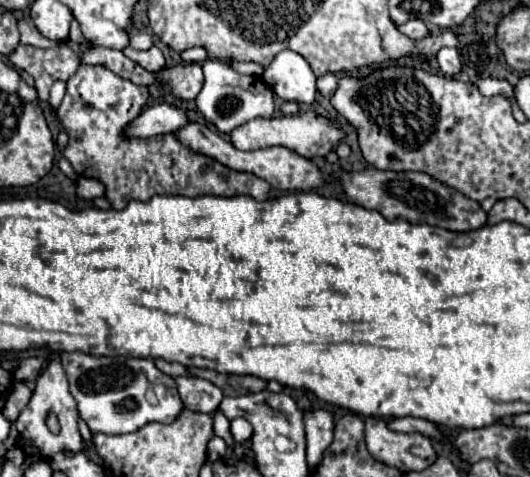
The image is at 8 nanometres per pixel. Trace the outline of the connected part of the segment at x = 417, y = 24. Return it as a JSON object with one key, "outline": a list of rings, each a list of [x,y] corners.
{"outline":[[[408,20],[406,24],[400,24],[398,30],[402,34],[406,34],[408,38],[412,38],[412,40],[420,40],[420,38],[428,36],[428,28],[426,28],[426,24],[422,20]]]}

